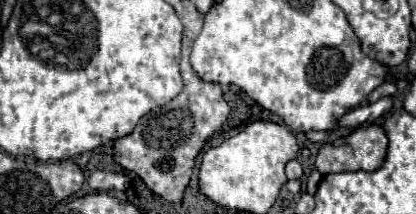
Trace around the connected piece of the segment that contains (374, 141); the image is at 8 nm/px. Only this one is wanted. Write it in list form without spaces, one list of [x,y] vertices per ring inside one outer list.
[[[380,125],[358,127],[346,137],[324,143],[316,155],[322,175],[340,171],[376,171],[384,163],[388,137]]]

